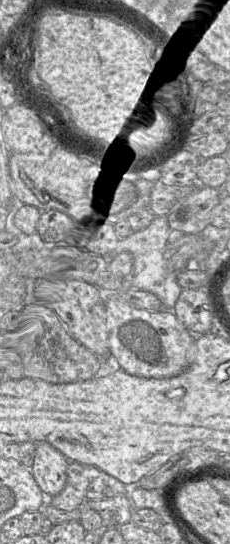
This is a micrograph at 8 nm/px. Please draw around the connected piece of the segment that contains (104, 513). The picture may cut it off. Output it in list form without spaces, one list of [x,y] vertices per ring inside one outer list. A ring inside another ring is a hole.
[[[114,495],[103,500],[86,500],[86,507],[97,512],[105,528],[118,528],[131,522],[134,507],[127,496]]]

